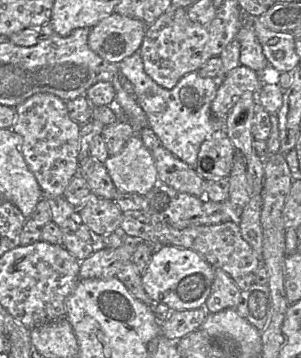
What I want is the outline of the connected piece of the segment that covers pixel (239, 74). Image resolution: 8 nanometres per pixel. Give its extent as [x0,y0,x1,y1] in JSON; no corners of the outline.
[211,65,263,119]

